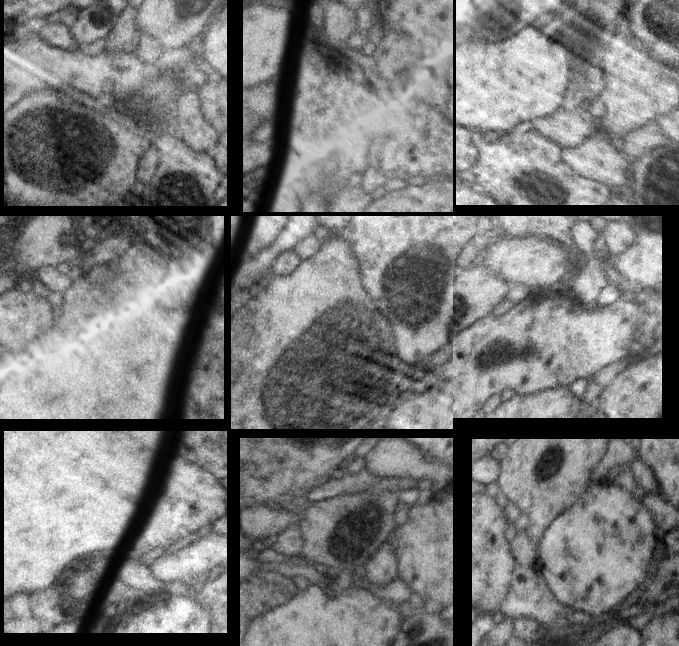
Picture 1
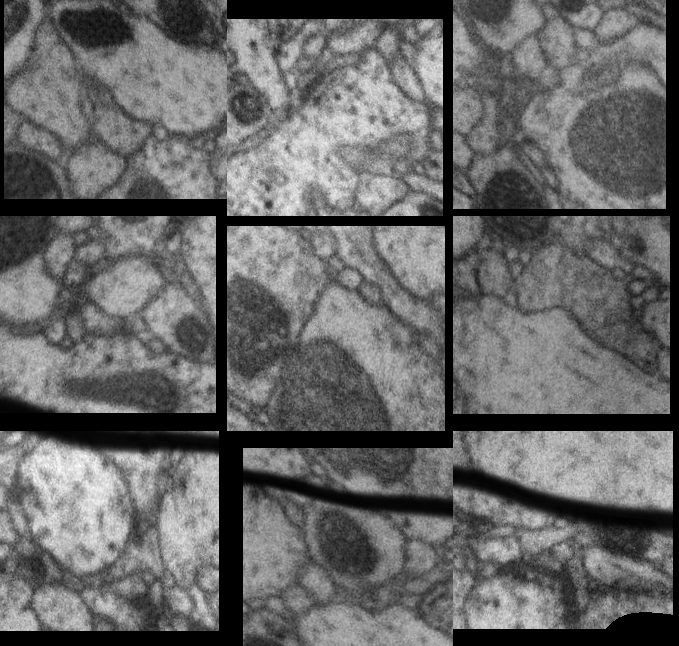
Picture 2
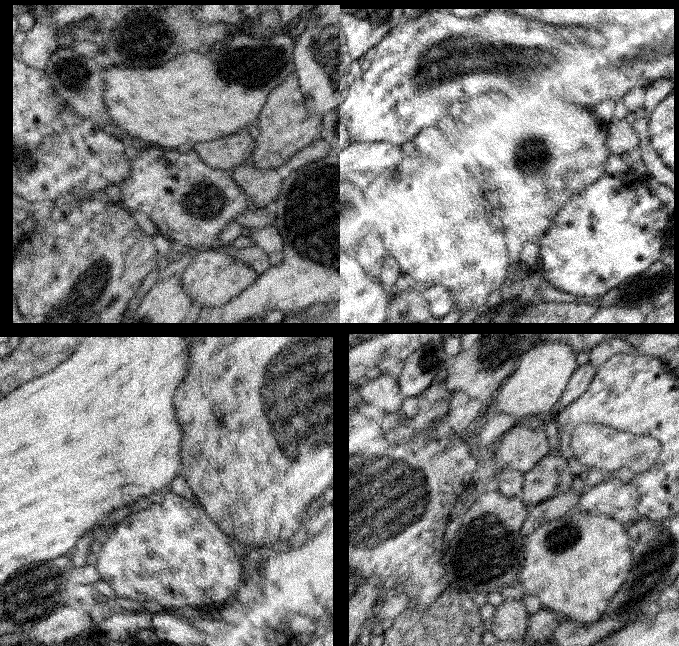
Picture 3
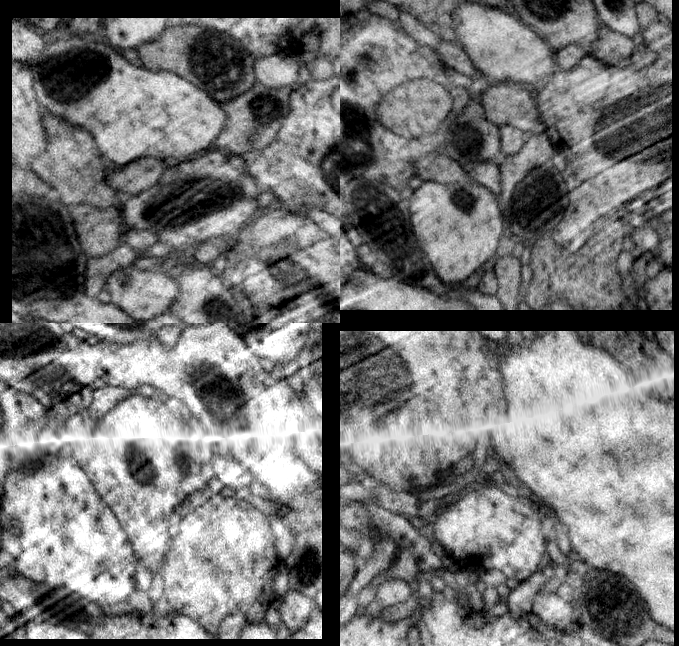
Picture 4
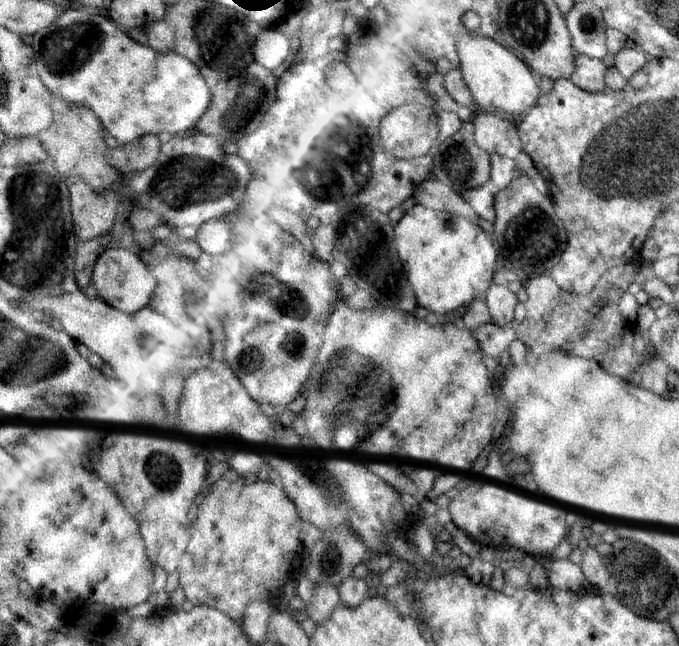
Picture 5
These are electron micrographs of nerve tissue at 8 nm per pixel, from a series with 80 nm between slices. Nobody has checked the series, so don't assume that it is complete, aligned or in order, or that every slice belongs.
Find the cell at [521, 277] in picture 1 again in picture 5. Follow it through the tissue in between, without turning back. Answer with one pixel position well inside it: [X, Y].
[120, 280]

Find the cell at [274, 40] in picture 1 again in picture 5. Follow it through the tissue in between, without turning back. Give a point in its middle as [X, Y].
[497, 83]

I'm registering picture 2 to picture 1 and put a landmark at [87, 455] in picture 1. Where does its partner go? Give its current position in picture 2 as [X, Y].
[611, 457]

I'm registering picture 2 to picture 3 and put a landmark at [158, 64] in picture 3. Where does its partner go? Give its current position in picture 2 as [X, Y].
[178, 40]

